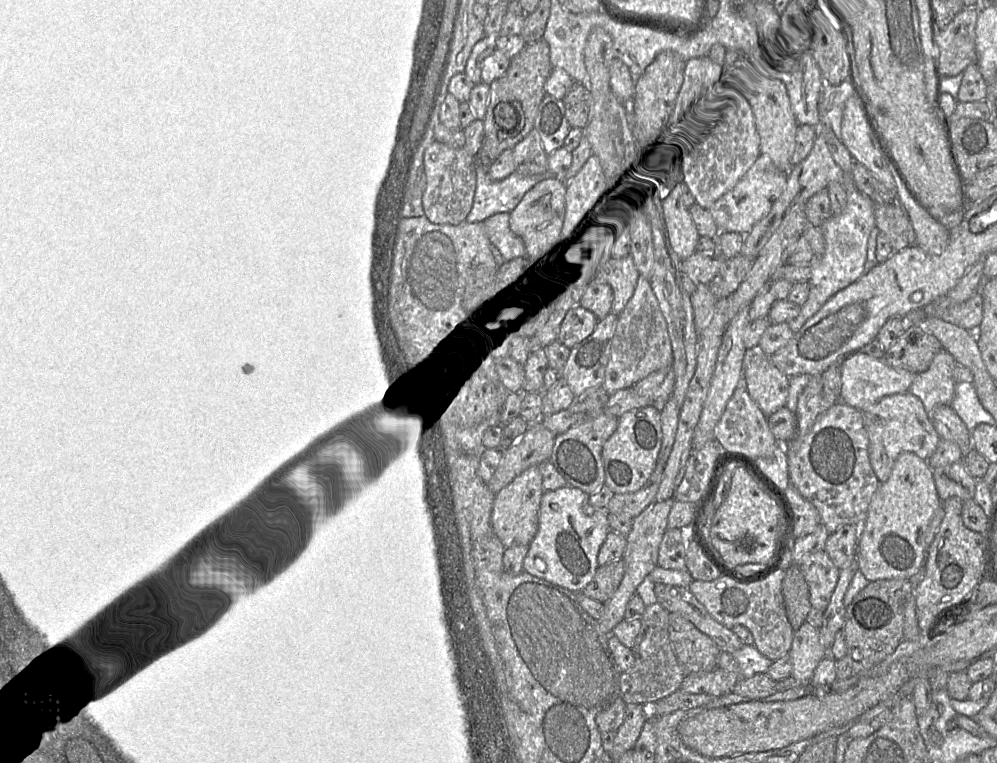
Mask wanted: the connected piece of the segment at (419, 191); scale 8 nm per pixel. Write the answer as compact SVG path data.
M430 122L425 139L415 155L405 195L402 213L404 218L419 218L425 215L423 195L427 186L427 178L424 167L424 153L435 142L434 131L437 124L432 125L432 122Z

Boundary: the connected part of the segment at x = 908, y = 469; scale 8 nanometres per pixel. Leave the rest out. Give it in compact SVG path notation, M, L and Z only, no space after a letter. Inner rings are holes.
M912 452L901 453L888 480L879 483L864 523L860 526L856 561L858 570L869 582L910 579L921 571L929 548L925 535L941 502L928 461Z

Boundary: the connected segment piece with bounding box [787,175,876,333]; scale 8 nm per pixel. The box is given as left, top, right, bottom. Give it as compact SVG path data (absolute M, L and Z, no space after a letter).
M850 175L841 183L847 194L847 205L838 216L830 216L819 227L825 240L823 255L815 258L811 264L809 295L801 306L800 313L788 321L790 329L796 333L835 293L857 281L865 273L865 261L868 237L874 227L874 201L855 187Z

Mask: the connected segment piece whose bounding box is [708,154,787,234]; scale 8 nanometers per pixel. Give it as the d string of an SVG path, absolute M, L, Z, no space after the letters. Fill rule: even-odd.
M760 154L734 188L716 200L708 210L720 232L748 234L769 213L786 182L787 172L775 167L768 155Z

